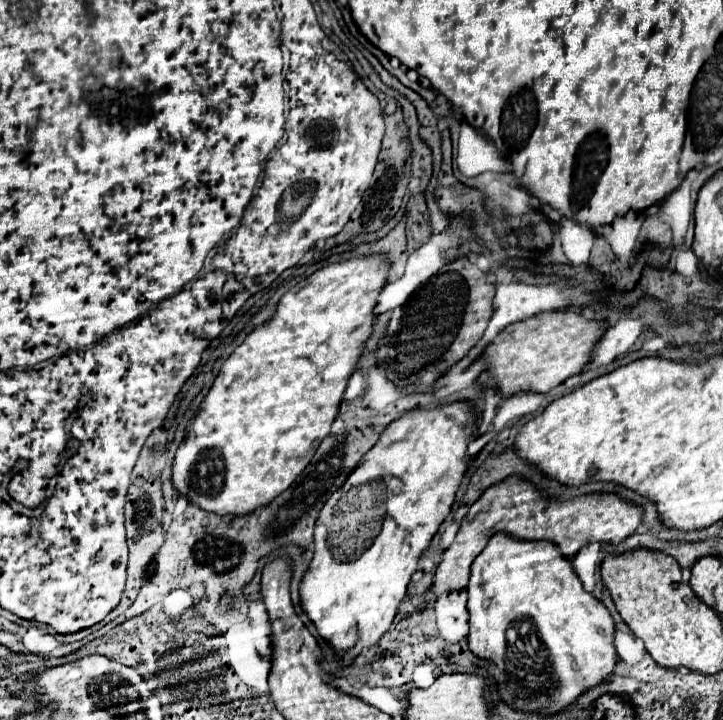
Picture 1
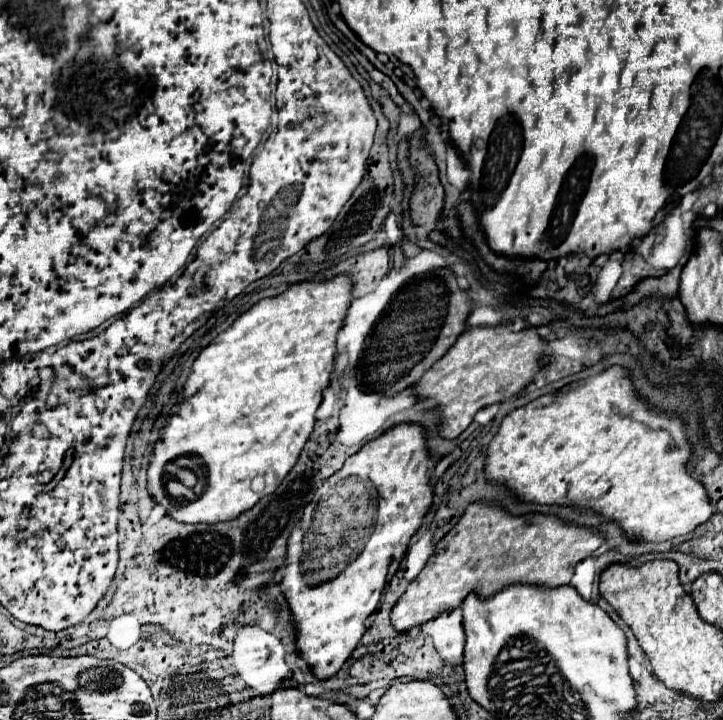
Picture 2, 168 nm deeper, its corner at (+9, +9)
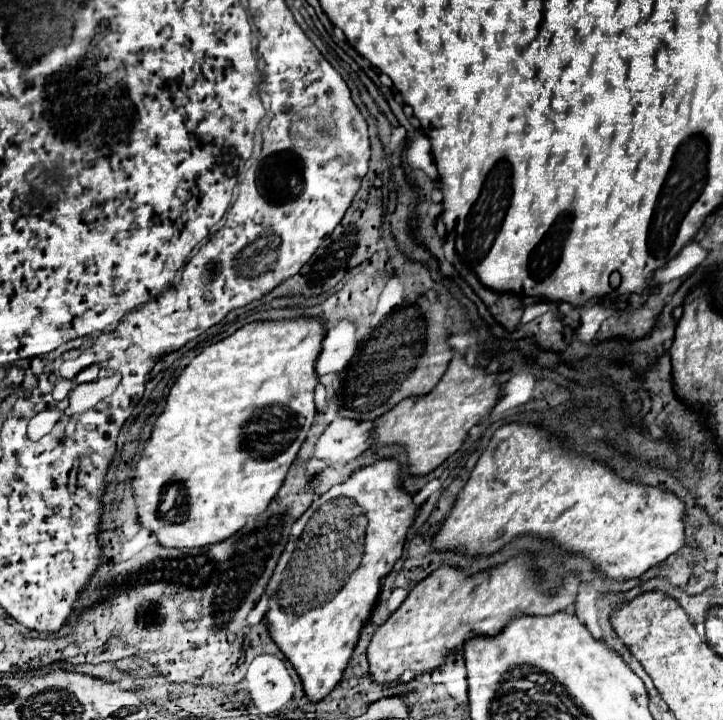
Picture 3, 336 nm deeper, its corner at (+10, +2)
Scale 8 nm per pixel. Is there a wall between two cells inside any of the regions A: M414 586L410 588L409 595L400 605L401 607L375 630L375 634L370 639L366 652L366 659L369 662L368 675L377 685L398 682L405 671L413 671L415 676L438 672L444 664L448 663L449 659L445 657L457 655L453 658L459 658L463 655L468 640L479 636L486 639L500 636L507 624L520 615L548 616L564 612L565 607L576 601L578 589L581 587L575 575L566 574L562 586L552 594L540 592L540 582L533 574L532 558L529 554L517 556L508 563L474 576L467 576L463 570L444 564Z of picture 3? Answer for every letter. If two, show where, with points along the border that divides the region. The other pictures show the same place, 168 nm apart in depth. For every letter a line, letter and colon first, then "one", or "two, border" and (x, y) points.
A: one

